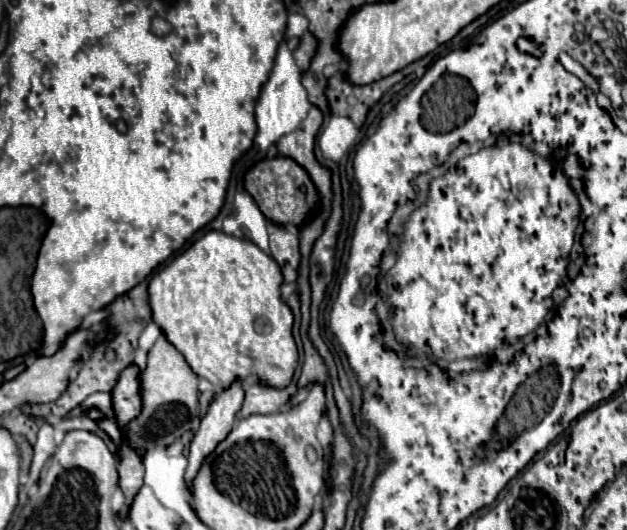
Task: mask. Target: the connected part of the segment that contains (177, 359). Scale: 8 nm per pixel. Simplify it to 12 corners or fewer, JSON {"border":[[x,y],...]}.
{"border":[[161,335],[123,439],[143,457],[199,411],[197,375]]}

